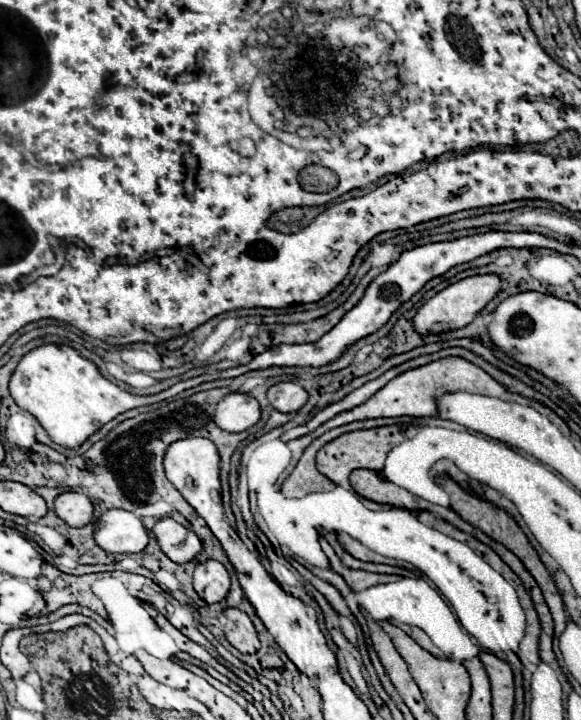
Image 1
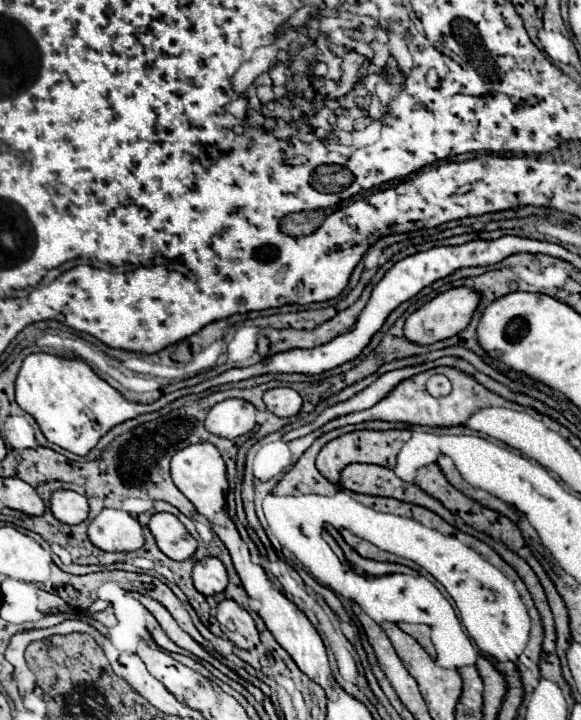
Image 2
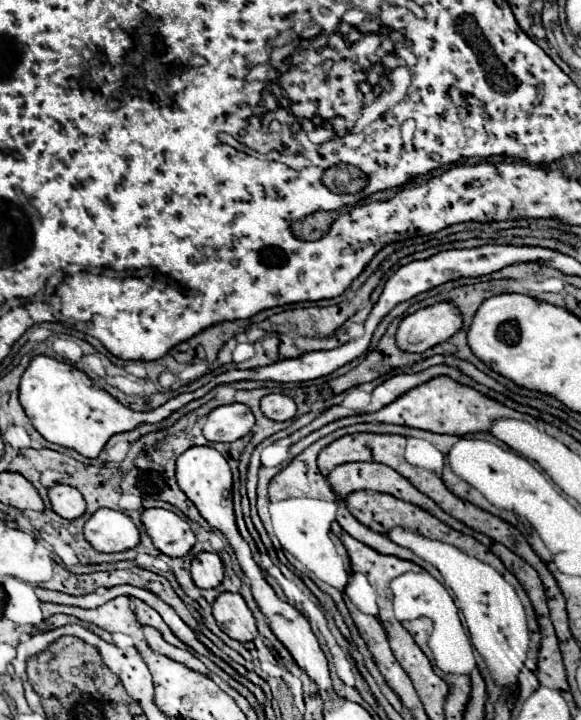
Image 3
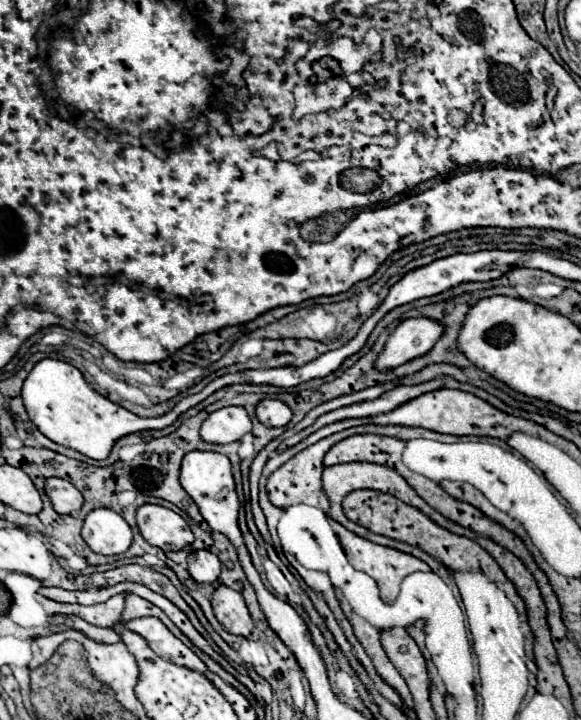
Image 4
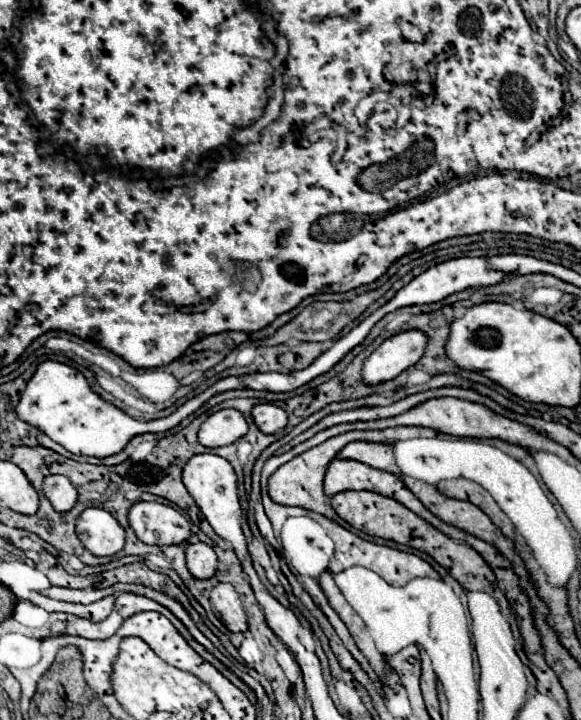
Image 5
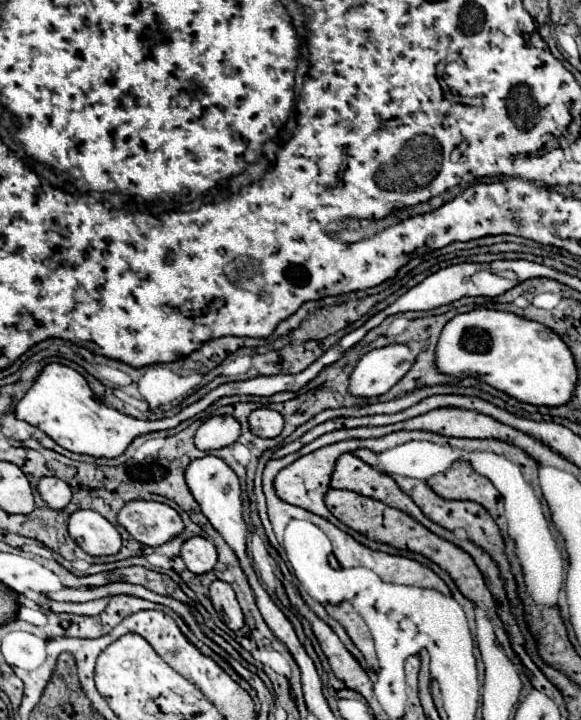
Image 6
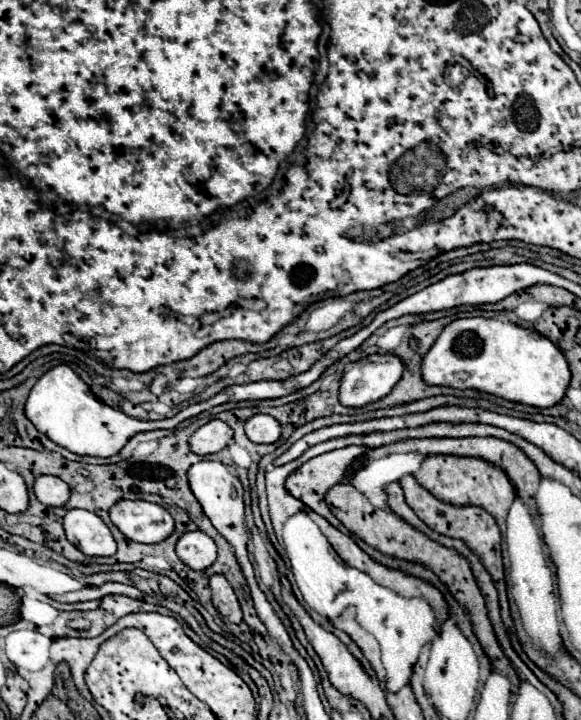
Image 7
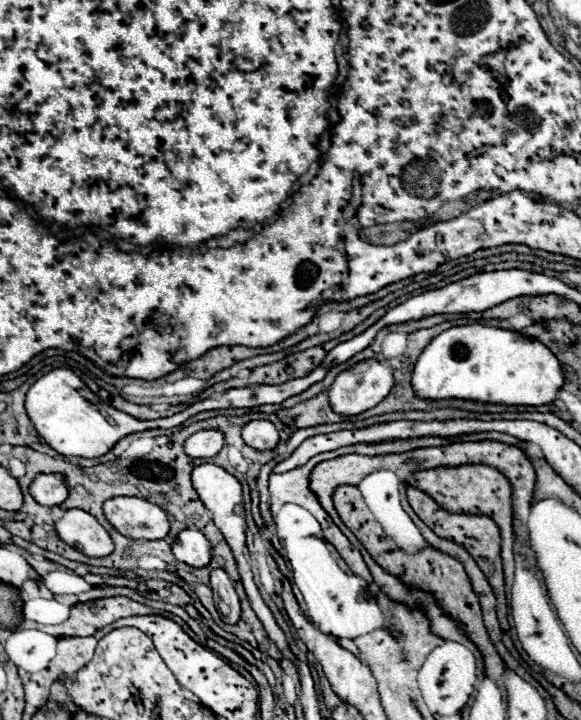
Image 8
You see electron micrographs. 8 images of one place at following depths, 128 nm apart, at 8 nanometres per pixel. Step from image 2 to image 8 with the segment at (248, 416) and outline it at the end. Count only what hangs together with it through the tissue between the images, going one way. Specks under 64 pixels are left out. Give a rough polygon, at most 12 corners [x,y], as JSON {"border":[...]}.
{"border":[[200,430],[186,440],[190,458],[212,458],[224,444],[220,430]]}

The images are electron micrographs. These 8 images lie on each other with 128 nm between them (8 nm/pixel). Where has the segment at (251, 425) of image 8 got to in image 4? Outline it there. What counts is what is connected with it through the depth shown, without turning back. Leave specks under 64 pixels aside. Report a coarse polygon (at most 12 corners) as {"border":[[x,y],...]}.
{"border":[[266,398],[256,406],[256,418],[268,428],[286,426],[292,410]]}

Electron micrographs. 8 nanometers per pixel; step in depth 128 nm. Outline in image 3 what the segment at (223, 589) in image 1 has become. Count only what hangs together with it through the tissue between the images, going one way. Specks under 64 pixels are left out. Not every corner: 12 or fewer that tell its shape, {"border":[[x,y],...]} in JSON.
{"border":[[200,552],[190,574],[198,588],[216,588],[224,578],[218,554]]}

